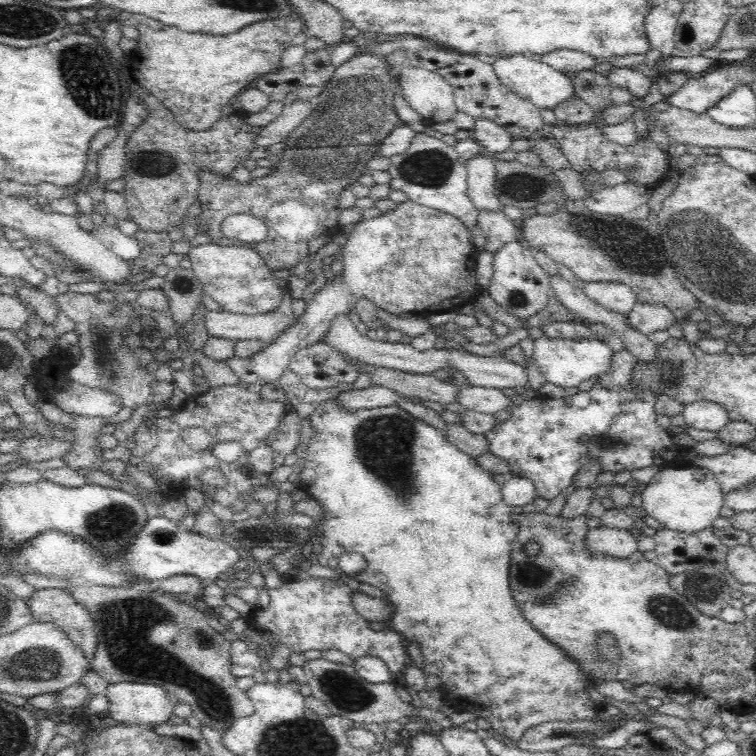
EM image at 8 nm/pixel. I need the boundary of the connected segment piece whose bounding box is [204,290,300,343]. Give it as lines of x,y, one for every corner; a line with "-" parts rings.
286,290
286,294
278,309
266,314
234,314
226,311
208,311
204,315
204,327
208,335
237,340
263,340
272,342
278,335
284,334
292,326
298,324
292,307
293,297

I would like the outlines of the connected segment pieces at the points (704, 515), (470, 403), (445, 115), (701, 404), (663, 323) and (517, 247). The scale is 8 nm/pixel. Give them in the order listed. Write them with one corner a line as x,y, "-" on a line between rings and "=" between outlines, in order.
686,466
686,468
666,468
658,472
643,490
642,500
641,508
644,508
648,517
655,518
669,530
694,534
713,527
713,522
720,517
724,493
715,474
707,468
=
462,386
457,396
457,402
460,402
468,410
491,415
500,412
500,410
512,409
516,406
514,400
506,395
502,389
484,386
=
413,65
407,68
401,66
397,73
400,78
400,92
404,94
404,99
427,123
451,121
454,115
459,112
451,86
438,74
=
696,401
684,405
681,414
685,418
685,427
696,430
718,432
731,421
728,411
712,401
=
638,301
626,315
628,325
646,336
656,330
667,330
671,324
676,323
672,311
661,302
=
521,239
507,242
497,250
494,253
492,266
494,274
487,289
494,302
502,306
506,312
524,321
546,306
551,294
549,274
537,263
531,248

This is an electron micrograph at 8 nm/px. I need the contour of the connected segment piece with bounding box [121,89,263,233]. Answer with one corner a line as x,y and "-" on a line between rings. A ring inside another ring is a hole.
134,90
140,96
140,101
148,105
148,118
144,119
142,126
131,132
125,146
125,161
123,166
122,179
126,181
123,194
126,198
129,219
150,232
170,232
171,228
184,228
184,218
188,208
199,202
198,190
200,187
199,173
212,171
220,175
232,175
238,164
250,159
250,152
256,147
256,137
261,133
262,127
247,124
242,113
233,111
229,114
222,114
219,120
208,130
188,130
176,122
174,113
170,112
162,102
152,93
146,90

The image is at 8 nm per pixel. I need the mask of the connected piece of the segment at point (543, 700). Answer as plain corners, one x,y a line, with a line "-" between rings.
337,397
330,398
330,400
322,400
320,404
318,404
318,408
310,414
309,419
311,420
311,428
313,429
313,434
311,436
311,440
308,444
308,448
306,451
306,457
304,458
304,466
301,468
301,484
302,489
307,492
307,494
316,500
320,506
324,509
326,516
323,518
322,524
316,530
316,558
320,562
320,565
330,567
330,569
336,571
337,573
342,573
341,568
339,566
339,559
345,553
358,553
362,555
366,560
366,569
359,574
352,575
352,577
358,582
368,583
378,590
383,590
384,592
388,593
388,601
390,605
394,608
394,613
392,614
392,628
399,632
400,634
404,634
408,640
414,640
420,646
422,651
422,656
424,657
424,669
426,669
426,673
432,674
434,676
438,676
443,680
443,685
438,689
442,692
446,703
455,709
458,712
472,712
472,714
476,714
476,716
480,718
485,718
492,724
494,730
499,732
501,735
512,738
512,740
518,740
522,734
524,734
524,730
526,728
532,728
532,726
536,726
538,724
542,724
542,722
546,722
546,720
566,720
570,722
570,720
590,720
590,718
597,718
598,714
596,714
597,708
600,707
600,703
593,701
592,699
586,697
586,686
592,686
595,688
600,680
593,679
592,677
587,677
586,674
581,672
579,665
574,661
571,660
566,654
560,649
557,648
556,645
550,643
544,635
540,634
535,628
532,628
526,620
524,620
524,616
518,608
516,608
516,604
514,604
514,598
512,598
512,592
510,588
509,580
509,563
511,560
511,551
512,551
512,544
516,539
516,535
518,533
518,528
515,527
512,521
512,506
506,504
503,499
503,494
501,491
501,486
494,481
492,477
493,474
490,472
486,472
477,461
477,458
462,452
459,448
456,448
451,442
448,442
445,437
445,433
426,424
423,420
412,416
407,410
402,410
402,407
398,406
397,404
388,405
388,406
378,406
376,408
352,408
352,410
344,410
343,406
339,404
339,400

